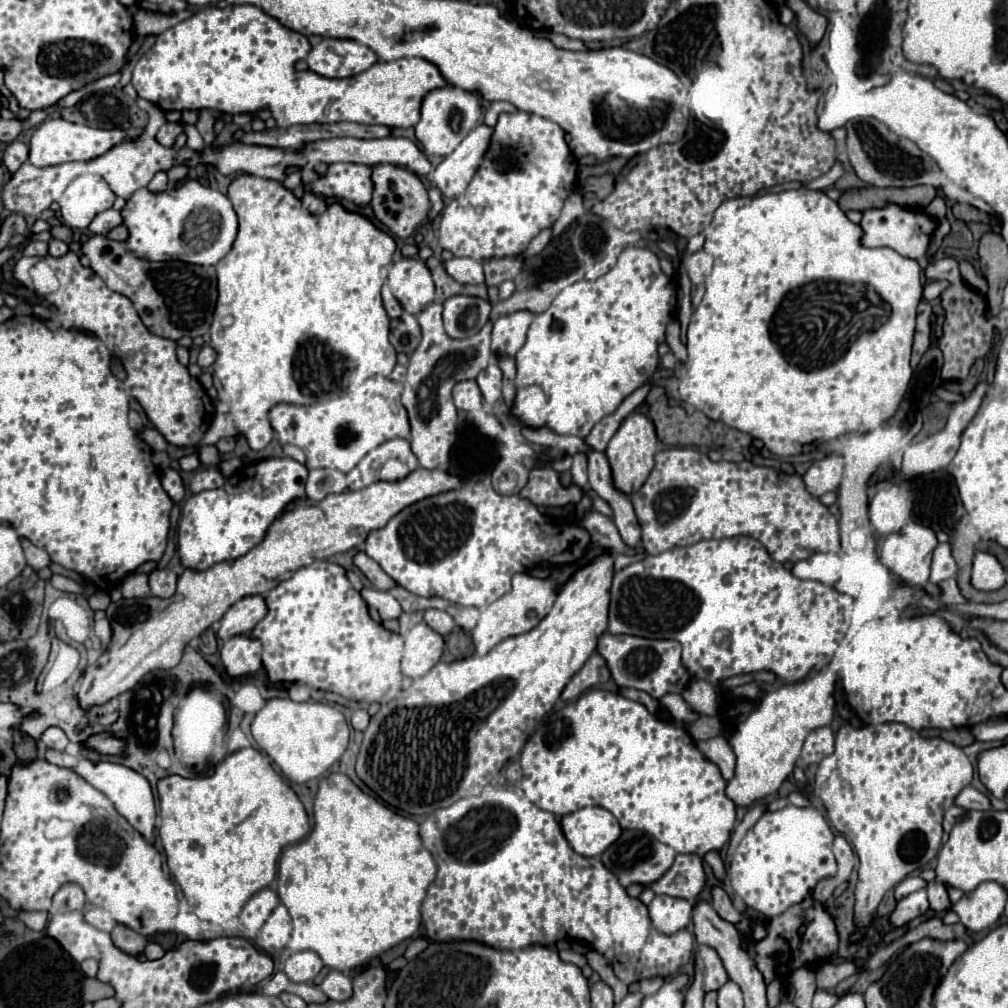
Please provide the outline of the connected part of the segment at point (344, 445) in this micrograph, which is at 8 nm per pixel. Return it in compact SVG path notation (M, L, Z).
M373 375L353 391L331 401L315 405L279 403L269 411L269 421L287 457L299 461L307 469L331 467L341 473L349 473L383 441L393 437L409 439L409 419L399 399L401 391L401 383L383 375Z

